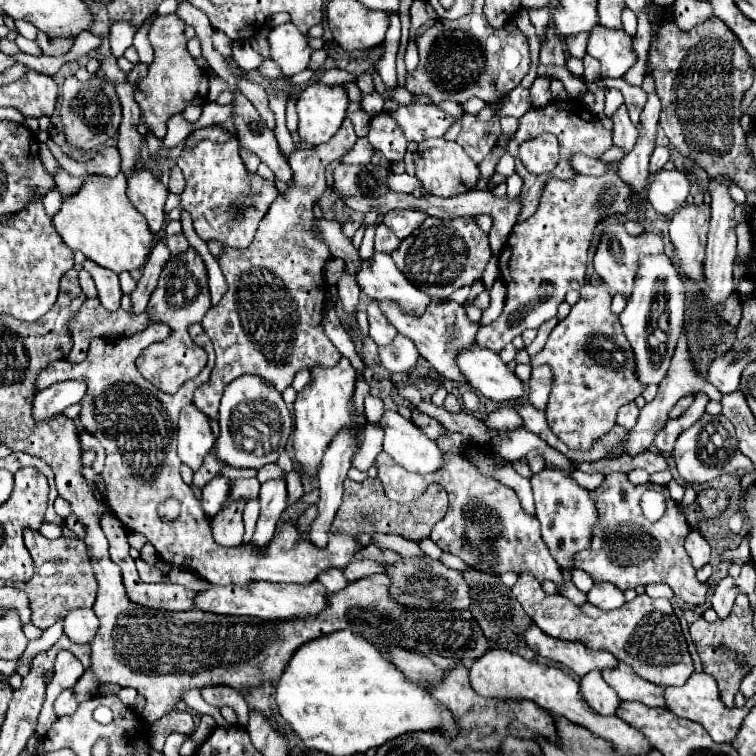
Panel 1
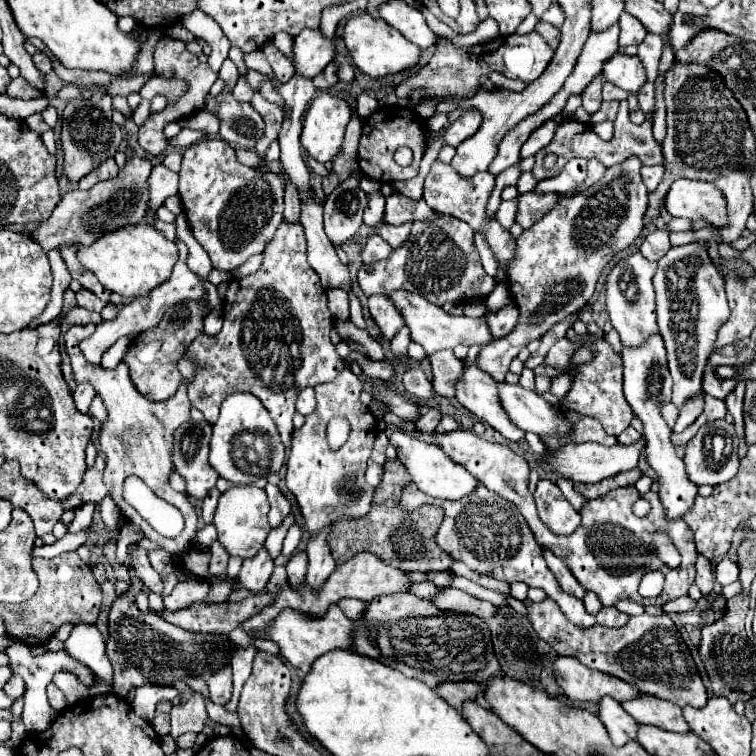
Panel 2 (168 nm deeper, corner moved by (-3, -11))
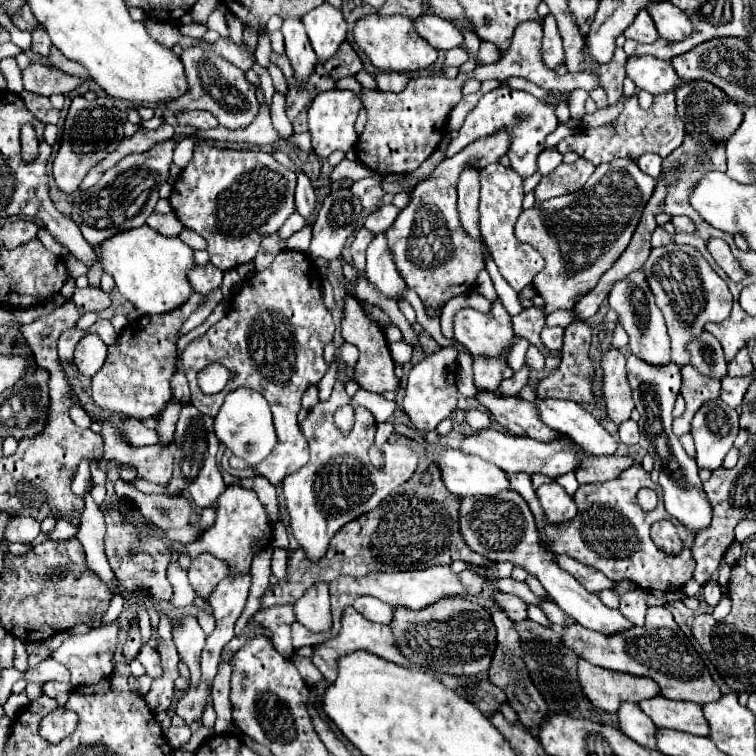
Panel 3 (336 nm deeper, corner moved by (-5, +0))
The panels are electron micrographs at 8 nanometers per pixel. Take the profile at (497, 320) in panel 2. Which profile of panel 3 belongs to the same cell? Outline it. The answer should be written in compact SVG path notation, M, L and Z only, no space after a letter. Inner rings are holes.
M530 306L530 308L524 308L518 316L512 316L512 326L514 326L514 334L520 336L520 338L526 338L530 340L540 352L544 358L548 356L562 356L562 354L554 354L554 352L546 352L546 348L542 348L542 338L540 338L540 332L544 328L544 314L540 308L536 306Z

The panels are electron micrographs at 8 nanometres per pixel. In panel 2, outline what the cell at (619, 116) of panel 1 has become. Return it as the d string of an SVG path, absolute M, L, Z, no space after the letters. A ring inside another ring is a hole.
M626 159L620 165L608 167L598 183L580 195L562 197L548 215L524 229L516 239L520 263L512 267L508 287L512 301L520 309L520 321L510 335L482 347L476 359L476 365L496 383L504 381L510 361L530 341L542 337L554 323L574 315L590 301L604 267L642 233L648 189L640 179L640 167L638 159Z

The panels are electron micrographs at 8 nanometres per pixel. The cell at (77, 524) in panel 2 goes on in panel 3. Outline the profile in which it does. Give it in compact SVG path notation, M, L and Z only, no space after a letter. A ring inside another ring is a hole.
M80 462L78 470L76 470L76 478L74 478L74 492L76 492L80 498L86 498L90 486L92 486L90 464L88 464L88 462Z

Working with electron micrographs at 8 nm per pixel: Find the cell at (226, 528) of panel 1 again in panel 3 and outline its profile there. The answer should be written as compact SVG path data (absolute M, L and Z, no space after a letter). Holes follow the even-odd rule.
M200 554L198 558L192 560L192 566L188 568L190 586L202 598L208 598L208 594L218 586L218 582L228 574L230 574L230 568L226 568L226 562L210 554Z

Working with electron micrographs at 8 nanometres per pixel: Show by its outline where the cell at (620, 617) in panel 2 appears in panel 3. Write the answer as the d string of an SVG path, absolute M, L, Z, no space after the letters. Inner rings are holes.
M630 590L620 596L620 606L618 610L622 616L626 616L632 624L644 624L644 614L646 614L646 596L638 590Z

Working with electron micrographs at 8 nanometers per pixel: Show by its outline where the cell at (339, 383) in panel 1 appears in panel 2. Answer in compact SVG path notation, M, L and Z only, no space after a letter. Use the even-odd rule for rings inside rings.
M348 367L342 369L334 381L316 385L314 389L318 407L306 417L304 427L294 431L290 457L286 461L286 487L298 501L300 513L304 517L304 529L310 537L336 521L368 515L376 487L366 483L364 471L374 439L378 435L376 417L370 413L368 407L360 403L362 383ZM332 415L344 415L352 425L350 439L340 451L330 451L326 443L326 423Z

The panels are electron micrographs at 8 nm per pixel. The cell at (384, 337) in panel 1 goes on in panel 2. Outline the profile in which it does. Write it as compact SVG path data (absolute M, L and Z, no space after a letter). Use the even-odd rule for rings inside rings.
M370 295L368 307L370 307L370 313L372 313L374 321L378 323L384 339L390 341L396 335L396 331L404 325L400 309L394 305L394 301L388 295Z

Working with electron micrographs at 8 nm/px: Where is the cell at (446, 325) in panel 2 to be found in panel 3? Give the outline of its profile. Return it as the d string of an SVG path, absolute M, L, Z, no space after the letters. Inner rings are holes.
M492 300L490 312L478 312L464 308L454 316L454 338L464 344L474 356L498 356L514 340L510 314L502 306L502 300Z

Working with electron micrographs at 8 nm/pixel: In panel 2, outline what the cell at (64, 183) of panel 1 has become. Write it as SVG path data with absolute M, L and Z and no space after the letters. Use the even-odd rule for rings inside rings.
M132 153L126 159L124 169L120 169L120 173L114 179L100 181L90 191L80 191L80 189L68 191L58 203L58 207L54 209L54 213L50 215L50 219L36 225L30 231L30 237L44 251L56 249L66 243L82 243L88 247L106 233L142 223L148 209L148 201L150 201L150 191L148 191L150 173L152 173L152 163Z

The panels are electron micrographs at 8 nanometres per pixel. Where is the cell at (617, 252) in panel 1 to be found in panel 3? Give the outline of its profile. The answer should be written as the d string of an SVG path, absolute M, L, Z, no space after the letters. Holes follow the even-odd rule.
M642 268L618 280L608 296L608 302L610 302L610 308L618 312L618 322L622 324L622 328L626 330L630 338L628 346L638 358L650 364L670 362L670 338L666 332L666 324L662 320L662 312L658 312L658 306L654 304L654 294L650 292L650 286L646 284L646 274L642 272Z

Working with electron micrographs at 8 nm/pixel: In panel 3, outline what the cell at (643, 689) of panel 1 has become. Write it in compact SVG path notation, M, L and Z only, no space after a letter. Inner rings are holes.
M658 694L654 698L642 700L638 706L642 708L642 712L646 712L646 716L652 718L652 722L658 728L672 728L698 736L708 736L708 724L700 704L666 700L664 696Z

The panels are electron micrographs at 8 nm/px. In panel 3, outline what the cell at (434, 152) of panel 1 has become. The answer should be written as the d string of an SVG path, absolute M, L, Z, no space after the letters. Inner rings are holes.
M490 164L480 170L480 232L484 244L490 248L490 254L500 270L500 274L506 278L506 282L516 290L522 292L526 286L532 284L532 278L544 268L544 258L538 250L534 250L530 244L520 242L514 236L514 224L522 212L522 178L502 164Z

